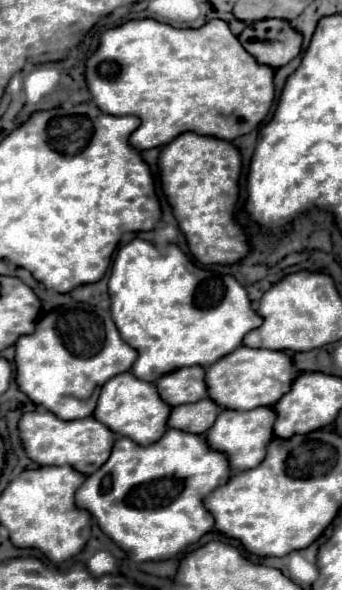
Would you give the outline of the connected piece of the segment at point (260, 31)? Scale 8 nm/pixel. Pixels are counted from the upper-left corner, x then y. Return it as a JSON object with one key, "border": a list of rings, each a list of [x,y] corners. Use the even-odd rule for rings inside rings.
{"border":[[[264,19],[246,25],[238,35],[242,47],[260,63],[278,69],[292,61],[302,47],[302,35],[284,19]]]}

